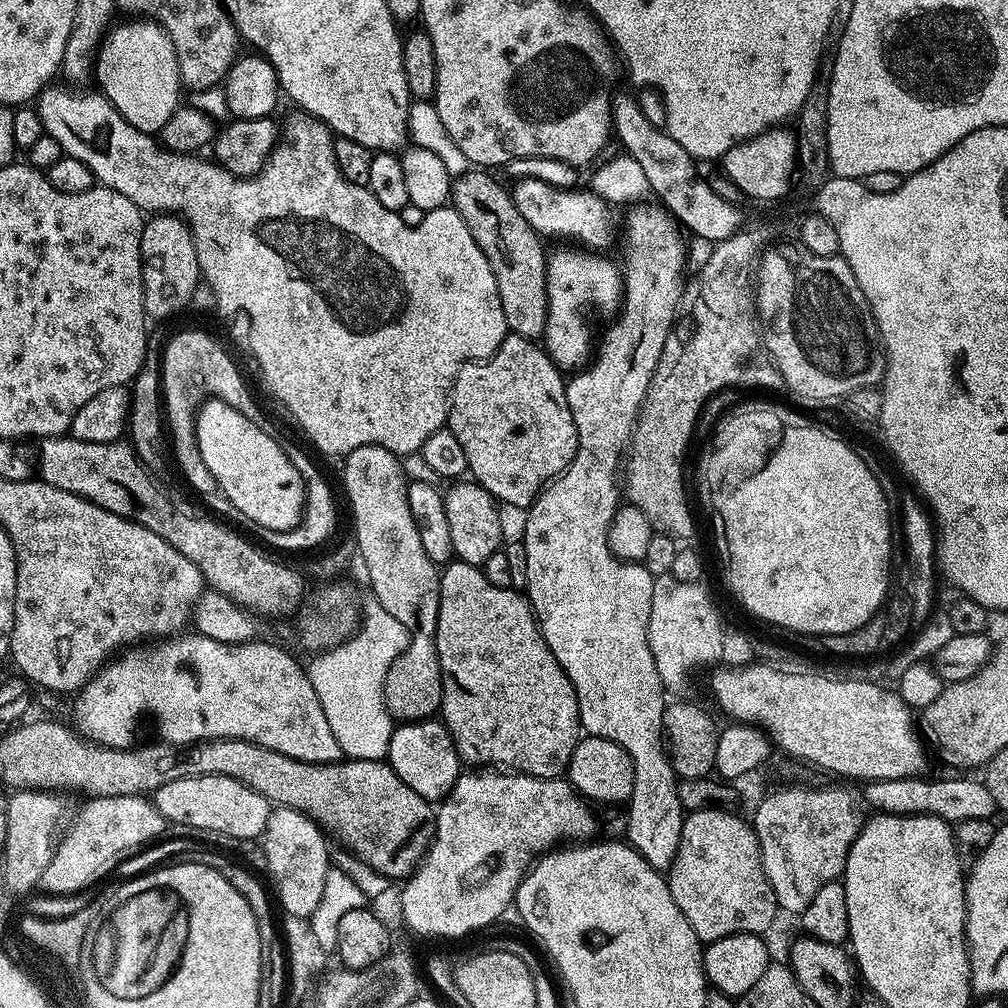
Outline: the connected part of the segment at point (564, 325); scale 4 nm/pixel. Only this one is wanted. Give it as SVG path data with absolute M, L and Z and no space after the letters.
M560 252L555 257L554 255L549 259L548 262L548 322L545 328L545 334L542 338L543 347L546 349L549 356L552 357L553 362L555 362L557 368L561 370L567 370L567 368L572 368L571 370L576 370L581 367L589 359L590 348L588 352L588 330L584 326L584 320L580 317L580 307L585 303L588 304L598 304L602 308L612 308L615 309L617 305L621 303L622 300L622 272L619 267L615 268L614 265L604 262L600 258L592 258L590 256L582 256L580 254L568 254L566 252Z

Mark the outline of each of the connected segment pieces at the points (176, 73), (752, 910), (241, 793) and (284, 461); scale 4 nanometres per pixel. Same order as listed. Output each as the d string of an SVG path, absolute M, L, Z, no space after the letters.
M128 18L125 24L118 24L98 47L94 59L95 87L112 103L114 110L130 122L130 126L159 134L182 104L182 81L174 42L168 31L152 18Z
M698 810L687 813L678 842L676 861L666 872L668 889L670 894L674 894L674 902L678 902L678 910L686 914L690 930L694 930L694 934L702 942L726 938L730 934L758 936L767 933L767 928L775 922L776 912L778 913L776 895L762 866L762 854L756 830L745 817L743 820L736 815L735 811L722 810Z
M195 776L166 782L154 793L154 803L169 825L181 824L184 828L201 828L204 832L221 832L236 840L263 837L270 813L269 801L242 782L225 776Z
M208 398L199 405L196 413L198 450L210 474L216 479L216 487L246 519L256 528L272 531L289 531L299 524L303 514L304 482L294 468L294 463L284 452L284 445L277 438L264 434L258 426L226 402Z

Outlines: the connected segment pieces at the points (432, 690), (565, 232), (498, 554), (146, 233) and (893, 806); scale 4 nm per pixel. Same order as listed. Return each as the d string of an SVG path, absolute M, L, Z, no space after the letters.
M416 628L409 635L408 648L391 664L384 683L388 711L402 722L433 717L440 708L442 698L441 662L437 654L437 632L424 632Z
M521 180L511 189L511 194L518 206L518 214L522 214L522 218L526 218L526 222L530 222L532 229L541 237L569 236L592 248L604 248L612 240L613 209L592 190L580 191L579 187L555 188L546 182Z
M464 482L453 483L449 487L453 488L444 492L446 522L450 522L450 542L455 559L482 566L484 577L494 582L494 586L510 588L510 566L506 554L501 550L505 537L503 538L504 528L500 525L501 509L498 507L498 501L478 483L460 483Z
M156 214L145 223L142 230L142 246L140 247L140 261L144 263L142 266L142 278L144 279L144 311L149 317L157 316L158 319L164 320L167 316L175 314L179 308L187 309L191 302L191 295L194 294L194 288L202 281L200 275L200 267L198 266L198 254L194 250L194 238L192 237L192 229L179 215L176 214Z
M908 777L906 779L886 779L871 781L865 788L866 800L872 809L879 813L892 813L895 816L930 815L943 818L944 821L957 824L973 818L991 819L997 813L996 803L981 779L976 778L940 778L926 780L926 777Z

